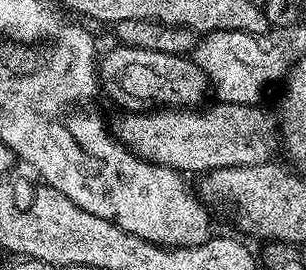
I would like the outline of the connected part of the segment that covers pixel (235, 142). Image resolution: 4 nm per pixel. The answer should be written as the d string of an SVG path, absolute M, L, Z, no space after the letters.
M227 101L213 103L207 109L203 107L159 107L141 113L127 112L122 115L116 128L117 140L137 157L143 157L157 165L169 169L177 169L183 175L198 173L209 174L212 169L228 167L248 167L249 165L265 165L277 149L280 149L280 121L273 112L257 105L233 105Z

